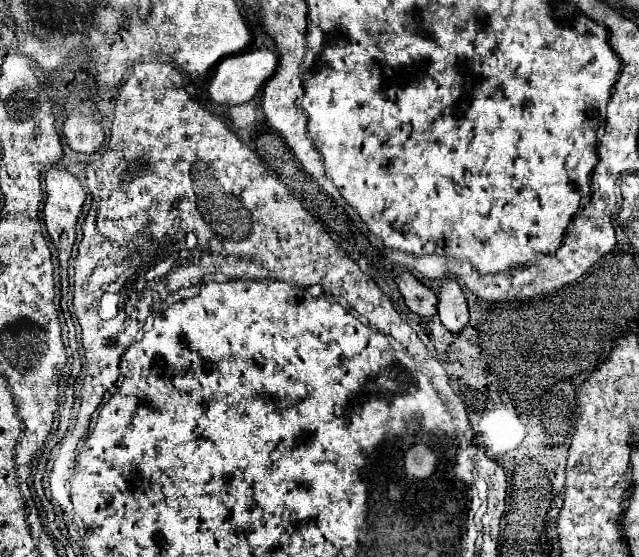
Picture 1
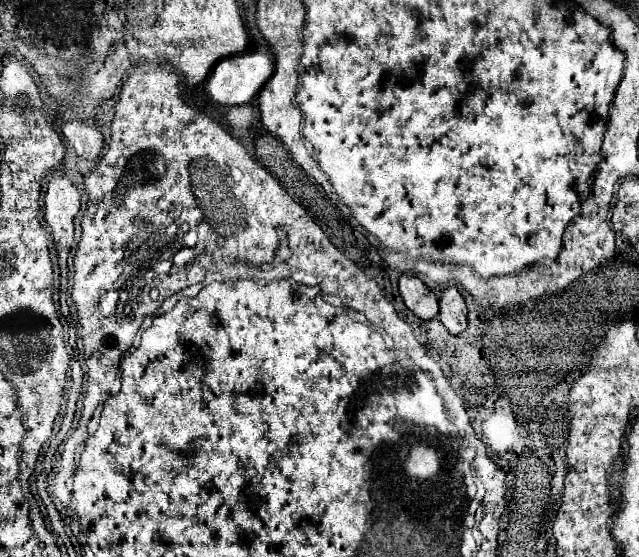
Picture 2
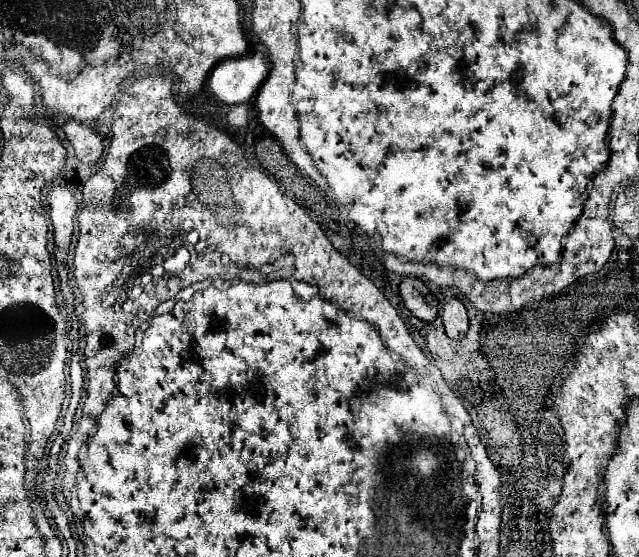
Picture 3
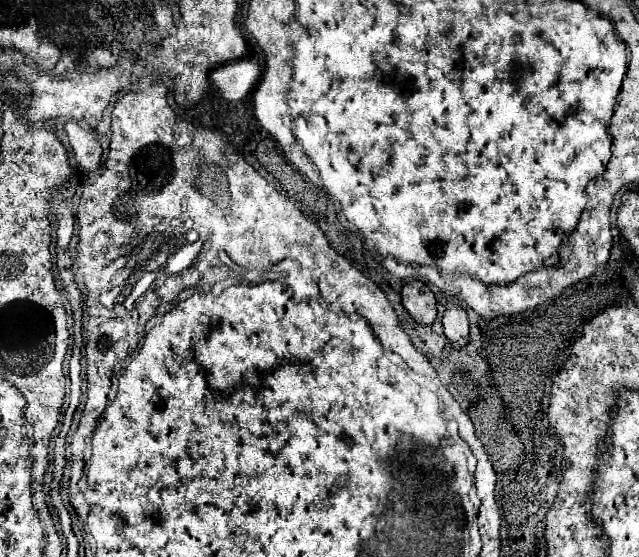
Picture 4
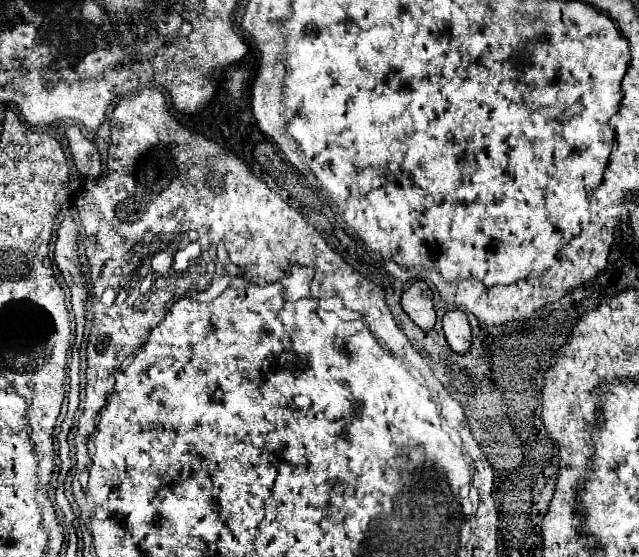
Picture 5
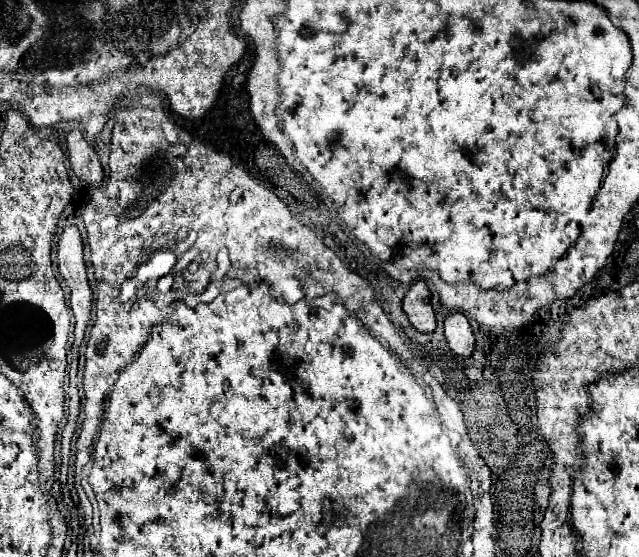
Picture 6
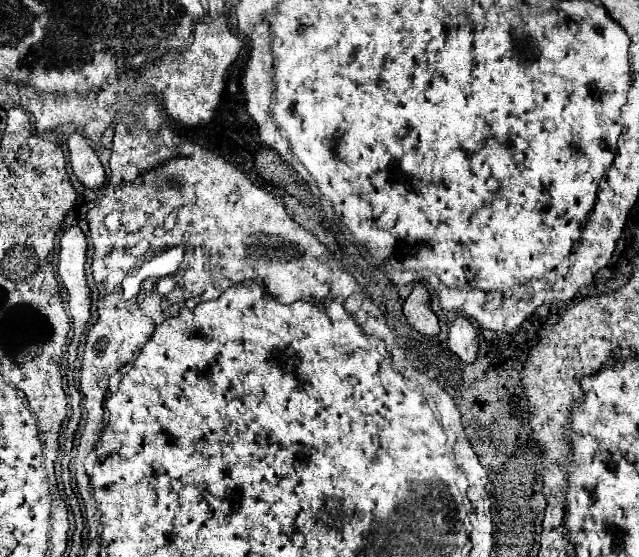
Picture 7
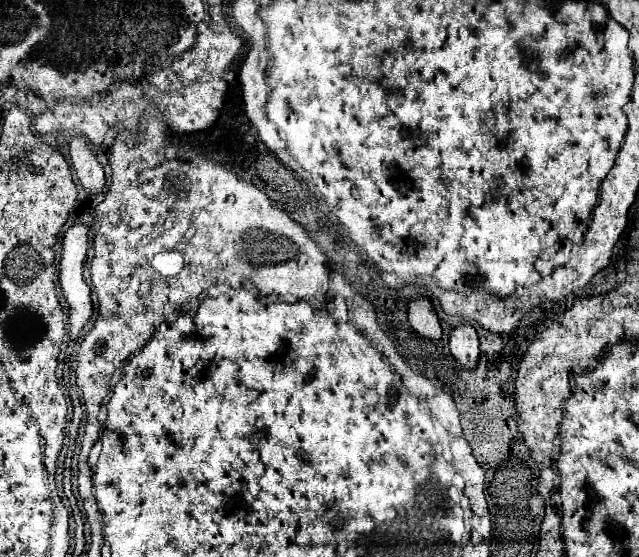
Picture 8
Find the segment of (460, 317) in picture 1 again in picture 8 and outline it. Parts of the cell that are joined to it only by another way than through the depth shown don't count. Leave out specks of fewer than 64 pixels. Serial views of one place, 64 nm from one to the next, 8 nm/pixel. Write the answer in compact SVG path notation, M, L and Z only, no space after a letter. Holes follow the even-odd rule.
M460 324L452 330L450 352L462 368L474 370L478 366L478 334L470 324Z

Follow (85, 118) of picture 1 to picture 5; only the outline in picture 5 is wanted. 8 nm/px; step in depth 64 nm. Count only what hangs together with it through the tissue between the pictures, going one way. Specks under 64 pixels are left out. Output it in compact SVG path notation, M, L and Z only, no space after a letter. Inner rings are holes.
M70 126L66 132L72 160L80 176L96 180L102 174L102 164L100 164L100 154L96 144L80 130L80 126Z

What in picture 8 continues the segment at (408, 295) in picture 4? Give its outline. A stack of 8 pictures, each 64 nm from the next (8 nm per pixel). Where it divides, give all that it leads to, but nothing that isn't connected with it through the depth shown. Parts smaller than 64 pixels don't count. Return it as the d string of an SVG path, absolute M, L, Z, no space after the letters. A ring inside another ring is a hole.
M418 296L410 302L408 322L424 338L430 338L430 340L442 338L442 328L440 328L440 320L436 316L436 310L434 310L432 302L424 296Z

